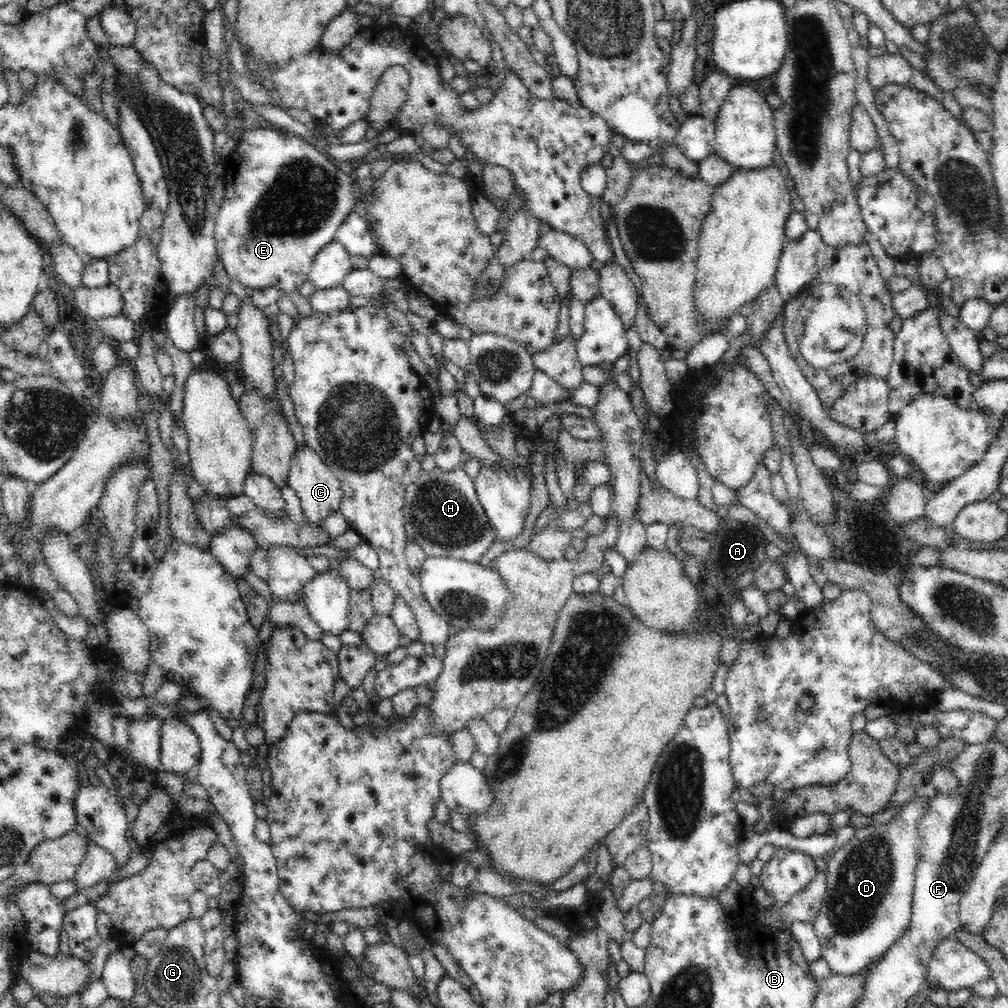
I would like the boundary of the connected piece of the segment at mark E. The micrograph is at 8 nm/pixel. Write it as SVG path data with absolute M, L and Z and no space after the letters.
M268 128L248 129L242 132L239 143L236 145L236 150L223 159L223 169L222 177L226 196L215 216L215 239L217 257L222 261L227 276L230 280L240 282L242 286L250 289L251 292L256 289L278 287L284 293L292 296L303 282L309 280L309 272L314 257L329 242L335 239L336 231L350 214L351 208L355 204L354 190L352 190L355 187L354 180L338 169L337 164L316 143L310 142L301 136L296 136L295 133L290 131L271 130Z

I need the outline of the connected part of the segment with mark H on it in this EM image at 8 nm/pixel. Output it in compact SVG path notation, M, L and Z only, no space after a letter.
M464 464L452 471L442 471L438 467L430 473L421 470L406 490L403 509L407 538L422 547L427 556L478 563L488 547L498 541L496 529L488 521L478 500L475 482L467 476Z

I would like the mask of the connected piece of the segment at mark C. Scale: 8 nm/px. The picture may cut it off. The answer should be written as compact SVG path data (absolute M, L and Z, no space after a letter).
M308 444L304 448L297 448L290 460L290 472L288 474L287 486L295 490L296 496L300 498L300 506L304 516L310 523L320 524L327 516L339 511L343 495L341 482L332 470L322 461Z

